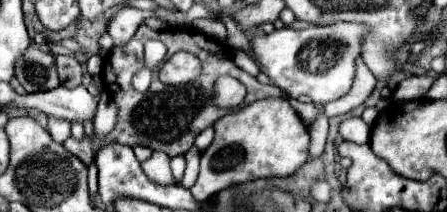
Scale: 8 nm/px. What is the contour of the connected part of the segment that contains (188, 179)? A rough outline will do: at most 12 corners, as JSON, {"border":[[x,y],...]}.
{"border":[[193,146],[185,154],[180,185],[190,189],[197,180],[201,152]]}

